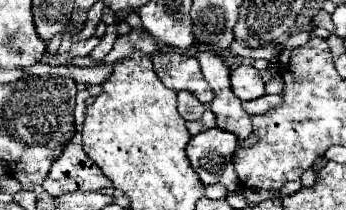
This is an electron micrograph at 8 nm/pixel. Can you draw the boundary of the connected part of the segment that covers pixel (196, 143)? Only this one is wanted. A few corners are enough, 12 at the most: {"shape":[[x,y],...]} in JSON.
{"shape":[[208,128],[188,142],[188,158],[204,184],[238,148],[238,138]]}

